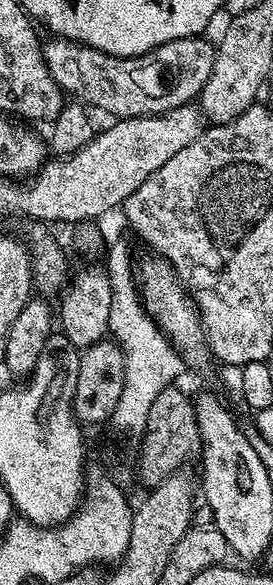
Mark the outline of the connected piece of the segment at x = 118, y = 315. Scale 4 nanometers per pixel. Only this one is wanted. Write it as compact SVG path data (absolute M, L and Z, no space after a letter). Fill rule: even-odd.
M113 244L109 248L109 264L107 263L109 281L113 287L111 294L111 318L109 330L112 339L121 348L123 358L123 390L125 398L145 396L152 398L162 395L165 388L177 376L177 367L183 361L178 349L174 347L168 336L157 327L152 316L141 304L141 293L135 279L135 259L125 244Z

